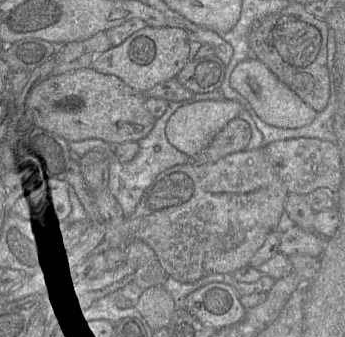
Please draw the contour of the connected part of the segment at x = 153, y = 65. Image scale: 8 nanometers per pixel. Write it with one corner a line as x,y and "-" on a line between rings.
147,26
134,32
120,45
111,47
94,60
91,68
115,75
125,84
140,92
147,92
159,83
176,78
189,61
190,40
187,33
177,27

